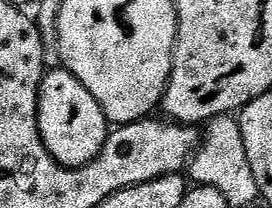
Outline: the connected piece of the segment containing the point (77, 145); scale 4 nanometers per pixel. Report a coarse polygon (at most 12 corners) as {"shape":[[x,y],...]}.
{"shape":[[71,71],[39,86],[39,132],[63,167],[103,151],[109,124]]}

